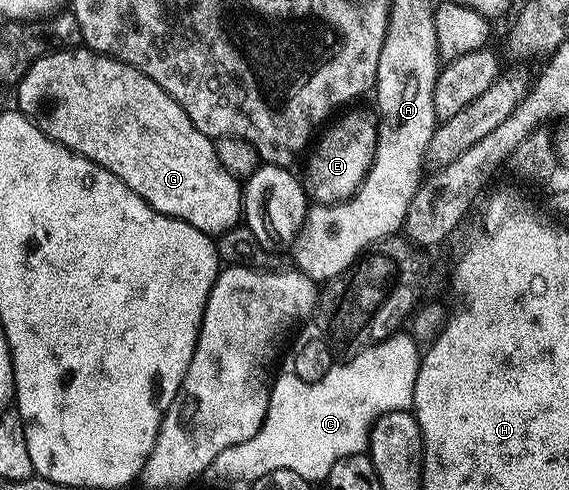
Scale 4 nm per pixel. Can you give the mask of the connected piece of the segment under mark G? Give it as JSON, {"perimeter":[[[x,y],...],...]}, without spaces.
{"perimeter":[[[80,45],[70,49],[52,49],[48,51],[46,55],[39,58],[28,69],[25,77],[19,80],[17,90],[19,90],[18,110],[26,118],[37,124],[41,129],[41,133],[45,133],[53,141],[63,143],[68,149],[76,151],[78,155],[85,156],[89,161],[109,169],[109,173],[113,173],[113,177],[117,177],[125,185],[129,185],[129,189],[133,189],[133,193],[140,195],[154,211],[185,221],[212,237],[222,235],[223,232],[240,222],[243,213],[243,189],[240,180],[236,176],[228,174],[220,165],[211,136],[198,131],[193,123],[189,121],[185,109],[181,109],[181,105],[177,105],[177,101],[173,101],[173,97],[169,97],[169,93],[165,93],[165,89],[161,89],[161,85],[157,85],[157,81],[145,77],[145,73],[133,69],[128,63],[123,63],[119,59],[111,59],[107,55],[101,55],[98,51],[91,50],[86,45]]]}

